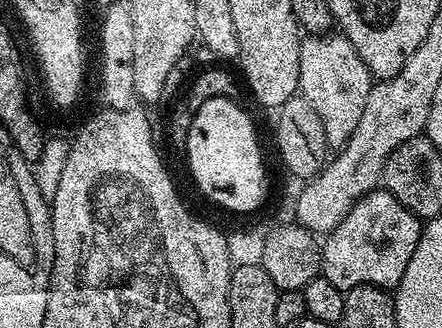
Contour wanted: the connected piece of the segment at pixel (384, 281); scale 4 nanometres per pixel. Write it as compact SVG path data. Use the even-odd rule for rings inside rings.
M377 188L358 200L354 208L323 239L320 252L322 276L334 284L334 288L347 292L358 285L394 288L418 248L422 229L421 219L411 214L394 195L386 189Z

